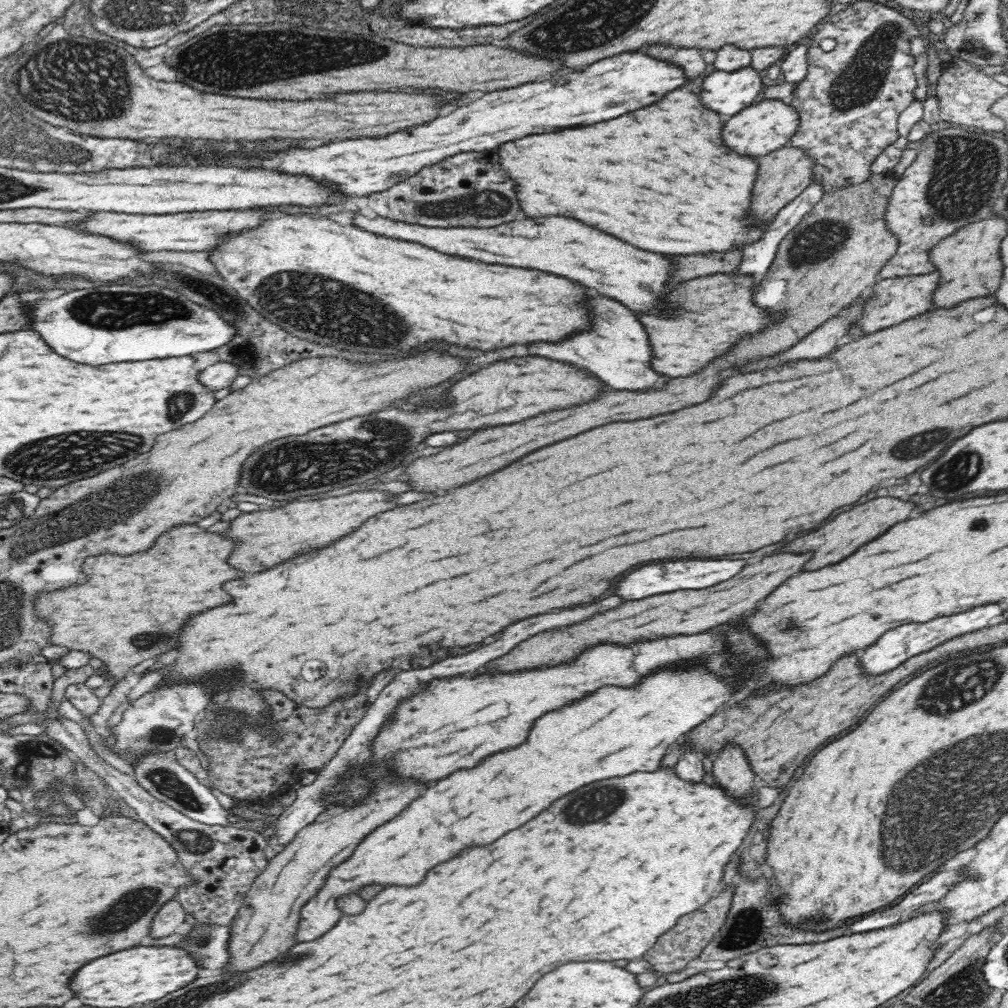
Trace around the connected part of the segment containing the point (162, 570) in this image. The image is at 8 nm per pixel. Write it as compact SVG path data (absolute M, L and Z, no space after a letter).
M184 524L164 532L146 552L134 556L100 554L84 560L82 570L86 574L86 584L62 588L56 592L42 592L36 596L35 612L40 620L49 624L50 642L54 646L66 646L71 651L89 652L100 658L110 672L108 685L113 687L118 680L129 674L132 666L154 658L166 648L170 650L178 642L178 632L186 618L210 610L218 604L228 604L230 596L222 590L222 582L238 578L238 570L226 564L228 554L234 544L220 534L206 532L198 526Z

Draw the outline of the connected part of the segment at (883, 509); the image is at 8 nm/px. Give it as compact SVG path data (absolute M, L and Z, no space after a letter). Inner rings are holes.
M874 498L866 504L860 504L856 506L854 510L850 512L844 512L840 516L836 516L834 520L830 520L828 524L824 524L820 530L816 532L810 532L790 544L786 544L782 548L782 552L796 552L796 554L802 554L802 552L808 552L812 550L814 556L810 560L810 564L806 564L804 570L818 570L822 566L828 566L828 564L836 564L838 560L844 560L846 556L854 554L862 544L866 544L868 540L874 540L878 538L882 532L886 532L890 526L906 520L910 516L910 512L914 510L914 504L912 502L902 502L898 498Z

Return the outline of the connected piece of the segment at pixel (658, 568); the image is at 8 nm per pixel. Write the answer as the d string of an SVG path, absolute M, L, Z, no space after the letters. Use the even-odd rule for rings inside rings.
M676 560L676 562L662 562L662 564L646 564L636 572L628 574L618 582L616 594L624 600L642 600L648 596L676 592L676 590L700 590L724 580L730 580L746 566L744 560Z

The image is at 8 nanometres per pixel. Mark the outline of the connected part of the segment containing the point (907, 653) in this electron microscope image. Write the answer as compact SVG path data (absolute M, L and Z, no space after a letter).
M986 604L986 606L972 608L972 610L968 610L964 614L958 614L958 616L942 616L942 618L930 620L926 624L906 624L906 626L902 626L898 630L890 630L874 646L866 648L866 652L860 658L862 668L864 668L866 676L884 674L884 672L894 670L900 664L906 663L908 658L912 658L916 654L922 654L922 652L928 652L928 650L936 648L938 644L942 644L942 642L946 642L950 638L956 638L956 636L962 636L962 634L970 634L970 632L976 632L980 628L990 626L992 618L996 618L998 614L1002 614L1002 606L1000 604Z

